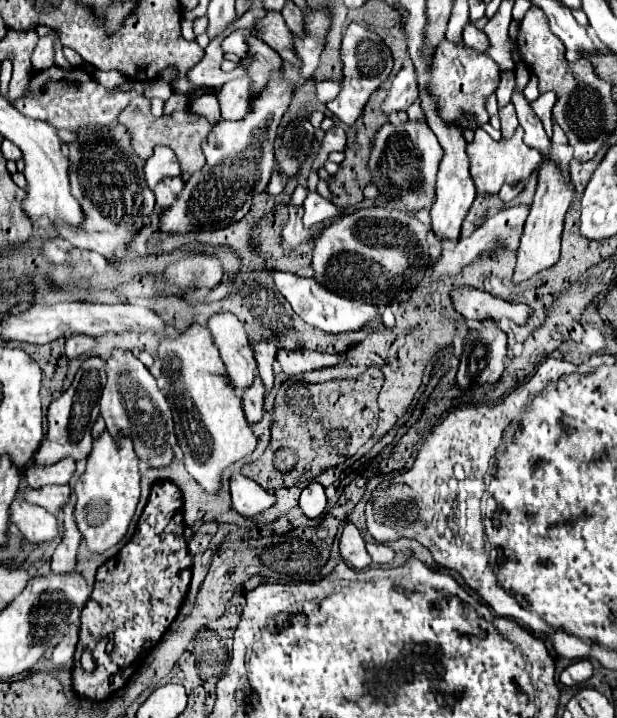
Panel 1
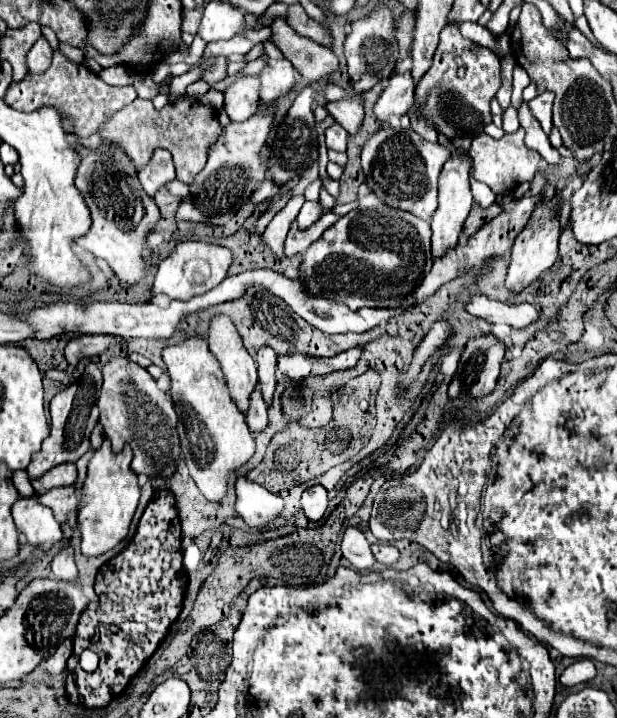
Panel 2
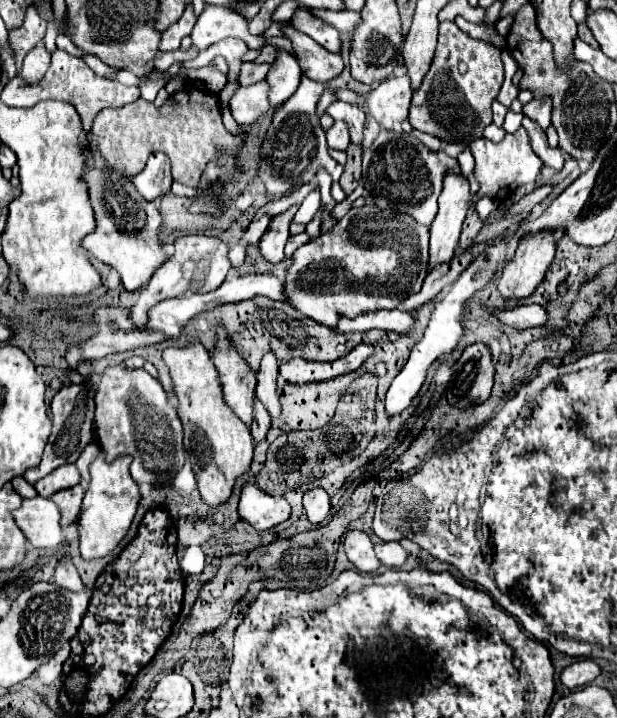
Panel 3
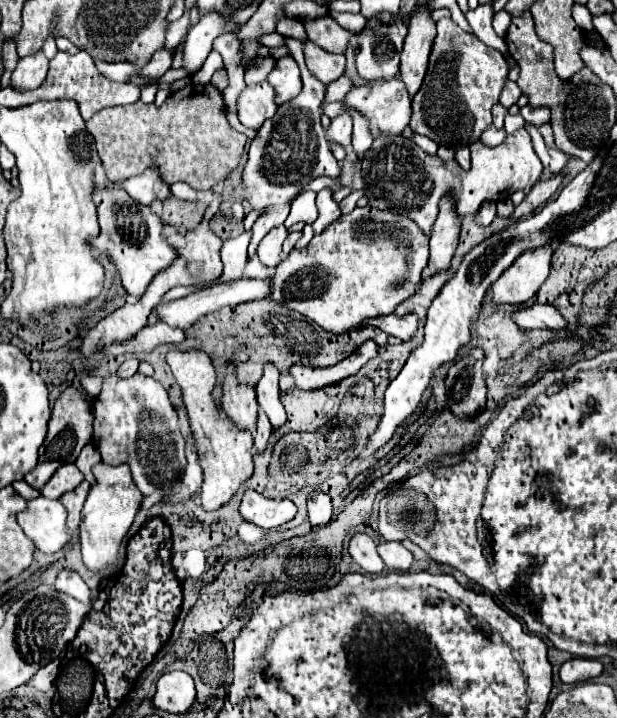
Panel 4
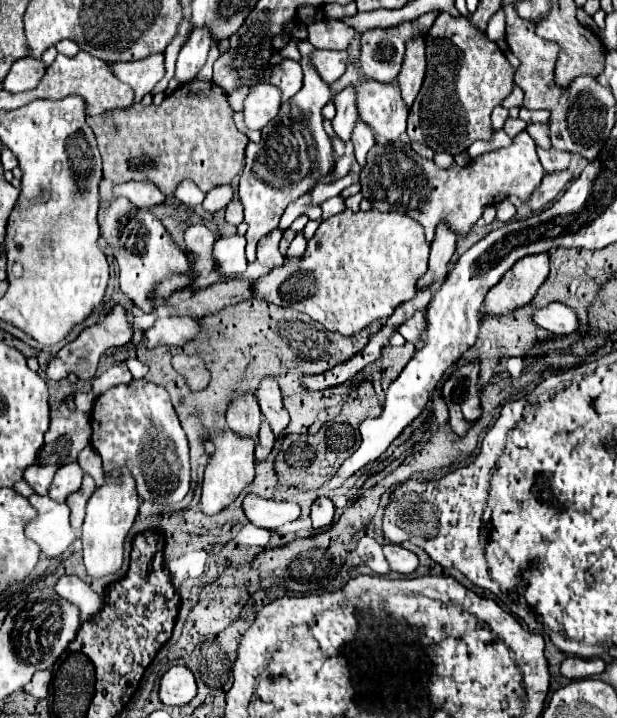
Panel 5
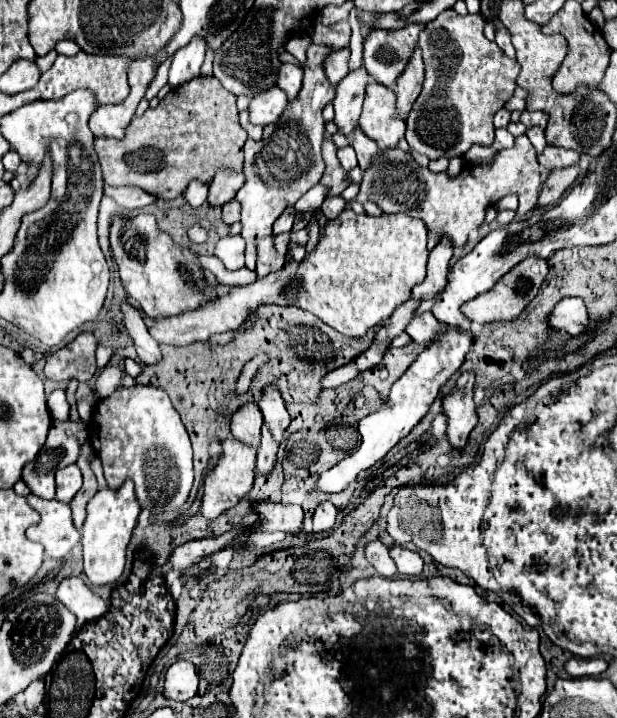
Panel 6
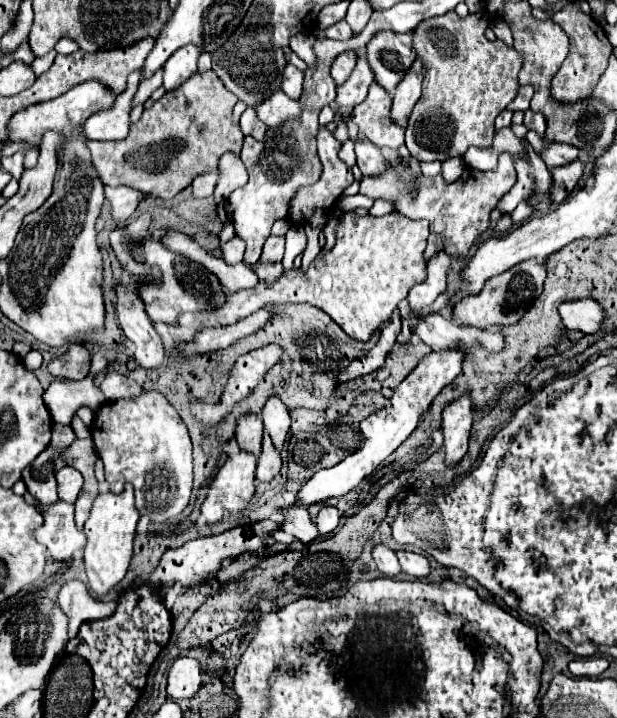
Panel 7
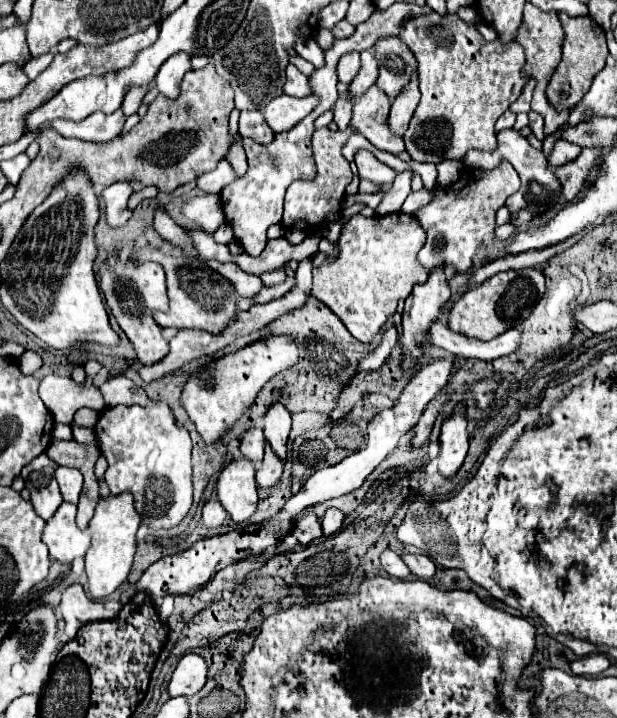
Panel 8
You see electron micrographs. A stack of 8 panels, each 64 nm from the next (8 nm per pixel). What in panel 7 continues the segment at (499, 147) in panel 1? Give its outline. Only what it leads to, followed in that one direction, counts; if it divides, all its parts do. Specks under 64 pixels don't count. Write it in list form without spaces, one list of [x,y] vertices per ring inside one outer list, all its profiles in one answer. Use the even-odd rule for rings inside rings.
[[[500,154],[498,166],[494,170],[476,170],[466,168],[464,174],[448,184],[442,174],[438,176],[420,176],[414,178],[412,170],[406,166],[390,164],[390,172],[386,176],[364,176],[360,182],[360,194],[368,198],[382,198],[394,204],[394,210],[408,218],[424,218],[430,222],[430,240],[424,252],[424,258],[430,260],[436,252],[444,250],[452,256],[466,256],[474,240],[490,226],[490,212],[496,208],[498,200],[512,190],[516,184],[516,168],[514,156]],[[527,200],[522,201],[516,209],[510,213],[513,224],[523,224],[529,220],[532,214],[532,207],[527,203]]]

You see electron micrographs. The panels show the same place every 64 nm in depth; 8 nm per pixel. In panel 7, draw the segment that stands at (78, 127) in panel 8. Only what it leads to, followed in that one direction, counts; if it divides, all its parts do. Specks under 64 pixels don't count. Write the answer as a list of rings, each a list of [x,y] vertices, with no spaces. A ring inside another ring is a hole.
[[[138,68],[128,76],[126,92],[120,94],[110,108],[100,110],[86,120],[84,130],[90,140],[122,140],[128,136],[132,98],[138,90],[140,80],[142,80],[142,74]]]

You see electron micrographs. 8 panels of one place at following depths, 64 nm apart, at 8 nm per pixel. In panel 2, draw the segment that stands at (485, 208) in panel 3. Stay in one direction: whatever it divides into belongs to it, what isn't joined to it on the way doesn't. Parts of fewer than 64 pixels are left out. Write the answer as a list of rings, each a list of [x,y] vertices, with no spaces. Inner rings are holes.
[[[469,158],[469,160],[470,160],[470,167],[471,167],[470,168],[470,184],[471,184],[473,198],[476,202],[479,202],[479,204],[483,208],[487,208],[488,206],[496,202],[496,194],[494,194],[490,190],[490,188],[488,188],[487,185],[475,180],[473,176],[473,162],[471,158]]]

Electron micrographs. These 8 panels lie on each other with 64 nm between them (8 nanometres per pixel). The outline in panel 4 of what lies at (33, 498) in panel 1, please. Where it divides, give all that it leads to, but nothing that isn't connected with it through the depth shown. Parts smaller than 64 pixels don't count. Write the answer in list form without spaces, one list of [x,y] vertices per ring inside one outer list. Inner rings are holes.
[[[84,480],[78,488],[74,488],[72,492],[66,492],[64,496],[60,496],[60,502],[64,504],[64,508],[68,512],[68,518],[66,518],[68,528],[78,530],[80,514],[82,514],[82,506],[84,506],[84,500],[88,496],[88,490],[90,490],[90,484]]]

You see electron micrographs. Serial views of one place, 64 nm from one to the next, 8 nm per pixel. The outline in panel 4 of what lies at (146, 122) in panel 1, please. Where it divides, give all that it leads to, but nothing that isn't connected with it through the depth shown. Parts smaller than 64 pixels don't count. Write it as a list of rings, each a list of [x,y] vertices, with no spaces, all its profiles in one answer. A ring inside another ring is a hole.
[[[188,84],[182,90],[172,92],[172,96],[160,108],[156,108],[154,104],[144,104],[142,100],[128,106],[104,108],[86,122],[86,128],[94,136],[98,156],[106,168],[108,180],[112,182],[122,182],[130,176],[138,176],[146,170],[146,166],[156,164],[162,172],[164,182],[168,184],[186,182],[196,190],[210,190],[216,184],[224,182],[236,168],[246,144],[246,136],[230,128],[224,114],[222,94],[212,84]]]

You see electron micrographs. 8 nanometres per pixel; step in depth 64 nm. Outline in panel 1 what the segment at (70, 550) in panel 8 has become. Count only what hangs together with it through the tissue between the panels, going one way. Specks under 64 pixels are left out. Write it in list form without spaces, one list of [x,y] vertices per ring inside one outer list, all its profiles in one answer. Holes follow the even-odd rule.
[[[14,500],[10,506],[12,512],[12,522],[20,528],[20,532],[24,534],[24,538],[32,544],[40,544],[40,542],[50,542],[58,536],[58,526],[56,526],[56,518],[46,512],[42,506],[30,504],[26,500]]]

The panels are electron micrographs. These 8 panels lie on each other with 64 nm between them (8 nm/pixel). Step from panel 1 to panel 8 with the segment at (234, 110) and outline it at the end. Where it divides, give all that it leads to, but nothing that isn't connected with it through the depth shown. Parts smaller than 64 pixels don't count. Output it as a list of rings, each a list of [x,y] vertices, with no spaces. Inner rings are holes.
[[[276,96],[264,110],[264,120],[274,132],[284,132],[298,124],[306,114],[310,114],[318,104],[316,96],[306,98],[292,98],[292,96]]]

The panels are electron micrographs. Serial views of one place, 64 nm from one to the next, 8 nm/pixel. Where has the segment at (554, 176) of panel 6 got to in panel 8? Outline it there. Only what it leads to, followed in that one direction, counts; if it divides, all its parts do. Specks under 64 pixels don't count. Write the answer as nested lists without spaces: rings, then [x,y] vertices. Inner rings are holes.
[[[586,148],[586,150],[582,150],[582,154],[576,160],[572,160],[570,164],[558,166],[554,170],[554,174],[558,176],[558,182],[560,182],[560,194],[564,200],[570,202],[576,198],[582,184],[586,182],[590,168],[596,166],[598,160],[600,160],[600,150],[598,148]],[[594,156],[596,156],[596,162],[594,162]]]

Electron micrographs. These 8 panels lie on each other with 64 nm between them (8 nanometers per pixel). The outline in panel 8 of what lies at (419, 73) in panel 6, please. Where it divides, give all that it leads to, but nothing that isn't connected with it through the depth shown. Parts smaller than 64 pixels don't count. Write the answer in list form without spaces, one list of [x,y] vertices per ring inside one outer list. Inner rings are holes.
[[[414,72],[410,84],[406,88],[402,88],[402,92],[394,98],[392,102],[392,108],[390,108],[390,118],[388,118],[388,124],[390,128],[402,136],[408,128],[408,122],[418,106],[418,100],[420,100],[420,90],[418,90],[418,72]]]

